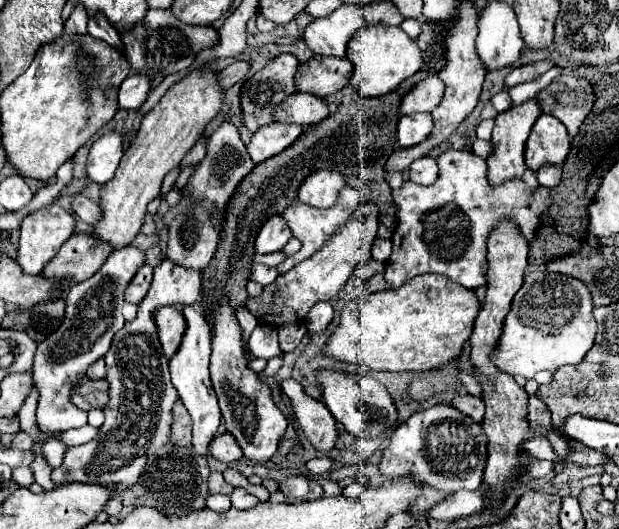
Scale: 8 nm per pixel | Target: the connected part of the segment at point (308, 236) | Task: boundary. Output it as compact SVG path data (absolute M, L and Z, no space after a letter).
M346 185L344 189L340 189L340 195L338 195L336 203L334 203L330 209L314 209L314 207L302 205L302 203L294 203L292 207L288 207L282 215L284 215L284 219L288 221L288 227L292 229L292 235L302 241L302 249L300 249L298 253L290 255L286 261L282 261L282 263L276 267L278 273L288 273L288 271L290 271L292 267L296 267L300 261L304 261L304 259L308 259L312 253L316 253L316 251L330 239L330 235L332 235L340 225L344 225L344 223L352 217L352 213L356 211L358 205L360 205L360 193L358 193L354 187Z

